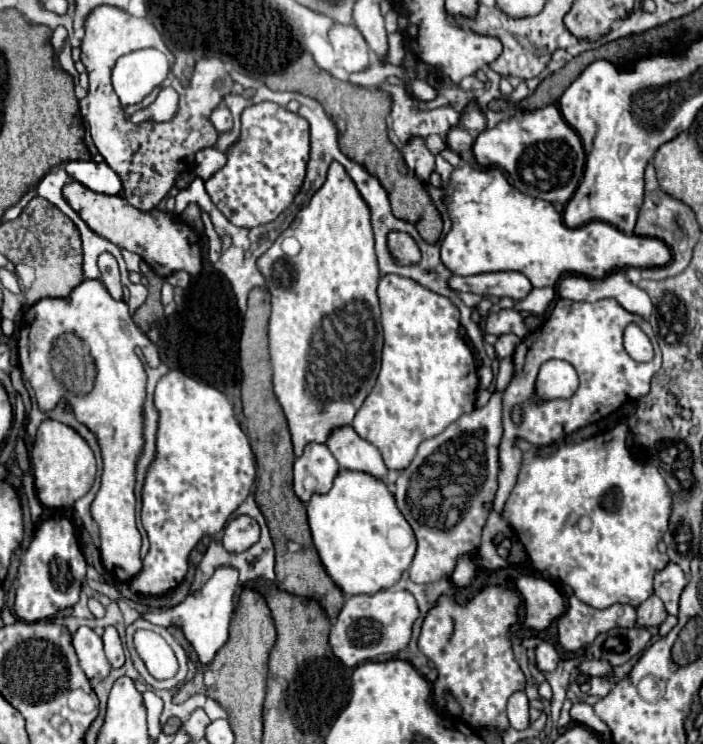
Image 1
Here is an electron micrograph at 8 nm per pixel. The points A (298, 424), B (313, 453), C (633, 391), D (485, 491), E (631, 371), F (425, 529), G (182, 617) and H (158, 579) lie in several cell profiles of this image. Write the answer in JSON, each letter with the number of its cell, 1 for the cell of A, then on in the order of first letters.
{"A":1,"B":2,"C":3,"D":4,"E":3,"F":4,"G":5,"H":6}

